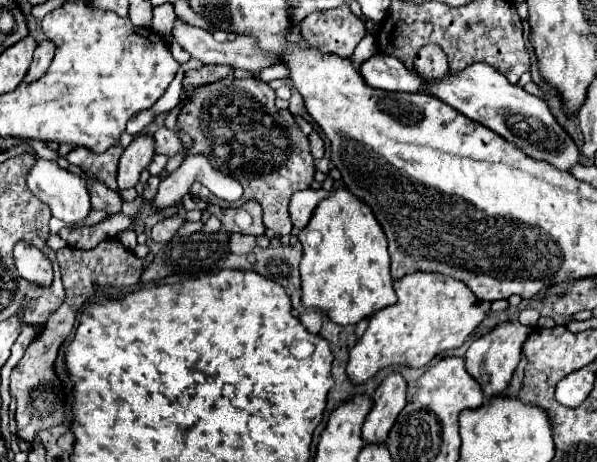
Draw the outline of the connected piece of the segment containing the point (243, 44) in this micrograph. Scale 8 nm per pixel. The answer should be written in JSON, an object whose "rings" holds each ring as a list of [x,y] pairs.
{"rings":[[[175,18],[171,34],[173,34],[175,42],[179,42],[181,48],[191,54],[191,58],[195,58],[195,60],[199,60],[203,64],[229,64],[231,68],[243,68],[243,70],[249,70],[249,72],[259,72],[265,66],[277,64],[277,58],[273,54],[261,52],[257,48],[257,42],[253,38],[247,38],[247,36],[237,36],[237,40],[233,40],[233,42],[219,44],[219,42],[213,40],[213,34],[209,30],[197,28],[197,26],[181,20],[181,18]]]}

